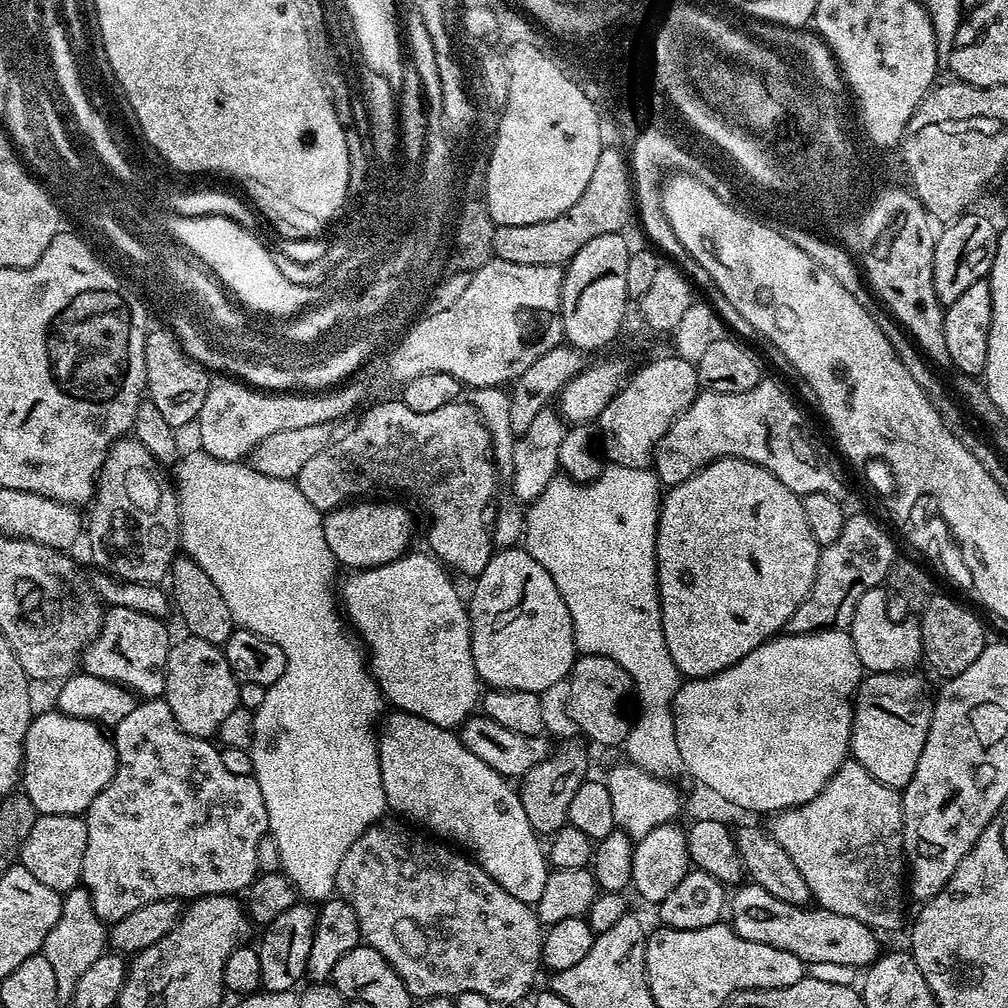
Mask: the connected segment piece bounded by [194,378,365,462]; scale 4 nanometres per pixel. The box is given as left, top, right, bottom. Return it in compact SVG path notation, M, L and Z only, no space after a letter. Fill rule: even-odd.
M220 378L213 383L206 394L206 402L202 402L200 415L194 421L194 428L200 431L199 447L209 452L215 460L243 461L251 457L252 452L264 438L270 434L278 434L278 430L298 430L305 426L318 426L337 422L342 416L348 415L356 407L359 409L365 403L364 388L360 384L344 382L339 386L325 388L324 391L263 391L249 387L237 379Z

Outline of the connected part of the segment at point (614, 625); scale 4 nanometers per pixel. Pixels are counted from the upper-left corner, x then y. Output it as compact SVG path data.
M609 463L601 467L600 473L593 480L587 482L569 480L567 476L558 474L546 486L546 490L542 490L542 494L538 494L538 498L527 505L522 546L530 554L530 558L534 558L534 562L542 562L542 566L546 566L550 578L554 578L554 586L558 586L558 594L562 594L562 599L566 601L566 610L570 610L570 622L574 626L577 653L586 656L605 656L618 662L618 666L622 666L622 670L630 674L635 699L640 699L640 717L637 720L635 717L631 721L628 736L624 739L622 751L628 755L625 757L652 776L673 778L672 776L683 777L685 775L682 754L678 750L678 738L674 734L674 722L672 721L672 703L680 689L682 677L680 671L674 666L674 658L670 658L670 650L666 650L666 638L662 630L662 614L660 613L660 591L656 585L656 527L660 517L661 499L662 485L651 467L631 468Z

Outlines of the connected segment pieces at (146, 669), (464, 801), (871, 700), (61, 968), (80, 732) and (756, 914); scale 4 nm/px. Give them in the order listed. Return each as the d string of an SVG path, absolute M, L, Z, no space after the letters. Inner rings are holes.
M109 607L105 611L104 621L98 634L84 647L83 671L94 674L98 678L106 678L115 684L123 684L140 698L163 697L166 658L174 643L173 637L168 637L168 628L164 623L161 617L142 614L142 610Z
M399 710L389 711L383 717L378 728L376 753L382 774L382 790L386 790L391 811L401 812L396 813L401 817L409 816L413 825L437 837L457 840L452 842L480 864L482 870L486 870L486 874L490 874L490 878L494 878L494 882L506 890L506 894L514 894L518 902L535 906L538 898L542 898L550 865L541 837L534 826L530 826L526 810L522 810L519 791L513 785L512 788L508 785L511 784L509 777L498 774L498 770L486 766L482 758L470 754L453 729L434 726L434 722L426 722L426 718Z
M915 671L874 672L865 675L856 689L852 705L850 756L857 760L878 782L902 790L914 778L922 746L932 721L933 693Z
M77 886L63 893L62 914L58 916L58 922L54 922L54 930L46 934L46 942L42 949L46 962L50 962L50 967L54 969L58 994L62 998L71 998L82 974L86 974L86 970L90 970L90 966L94 966L94 962L98 962L98 958L105 955L109 940L105 921L98 918L87 888Z
M51 710L33 715L24 739L24 762L22 765L22 791L30 798L37 813L70 814L79 816L87 813L90 802L112 780L116 772L116 749L113 741L104 737L105 729L101 725L84 720L80 716L68 716L65 712Z
M751 882L741 883L733 892L736 893L730 896L731 928L750 942L790 950L805 966L832 963L843 970L864 970L882 954L877 929L858 922L858 918L846 918L846 914L834 914L819 906L791 905Z

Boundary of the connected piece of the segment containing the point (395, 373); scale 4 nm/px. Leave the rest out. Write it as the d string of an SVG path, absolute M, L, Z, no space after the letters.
M491 258L480 268L472 272L469 280L469 286L463 291L462 296L458 298L453 305L446 305L440 311L433 311L430 316L421 315L395 341L394 347L387 353L388 368L392 371L392 380L396 386L403 386L408 380L418 378L418 374L450 374L454 378L460 380L461 385L473 388L499 388L501 386L511 385L522 374L522 370L526 370L526 366L531 366L534 362L538 362L538 358L542 358L542 354L546 354L552 348L561 347L564 340L564 323L562 322L562 282L564 281L564 268L561 265L554 266L518 266L518 262L506 262L505 260L497 260Z

